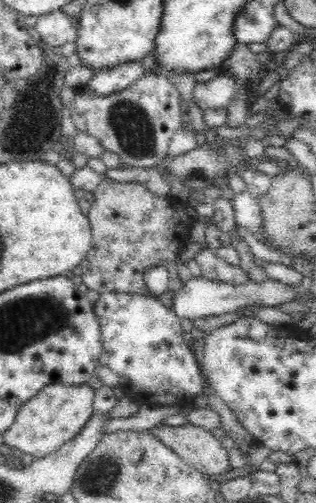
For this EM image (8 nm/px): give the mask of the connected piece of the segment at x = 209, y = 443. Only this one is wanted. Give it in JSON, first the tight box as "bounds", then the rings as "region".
{"bounds":[151,424,230,476],"region":[[[158,424],[151,431],[152,436],[156,436],[166,448],[173,449],[188,465],[206,476],[230,470],[228,452],[213,432],[191,424],[181,427]]]}

